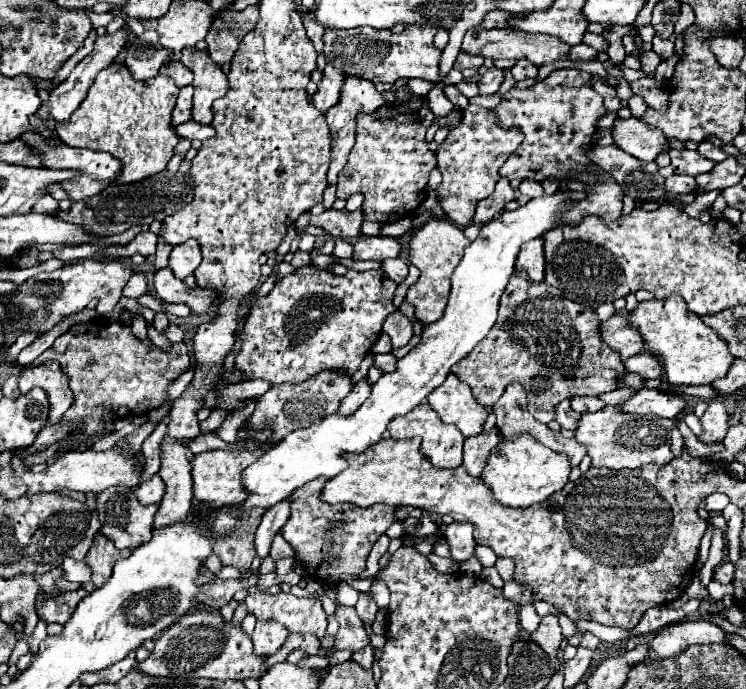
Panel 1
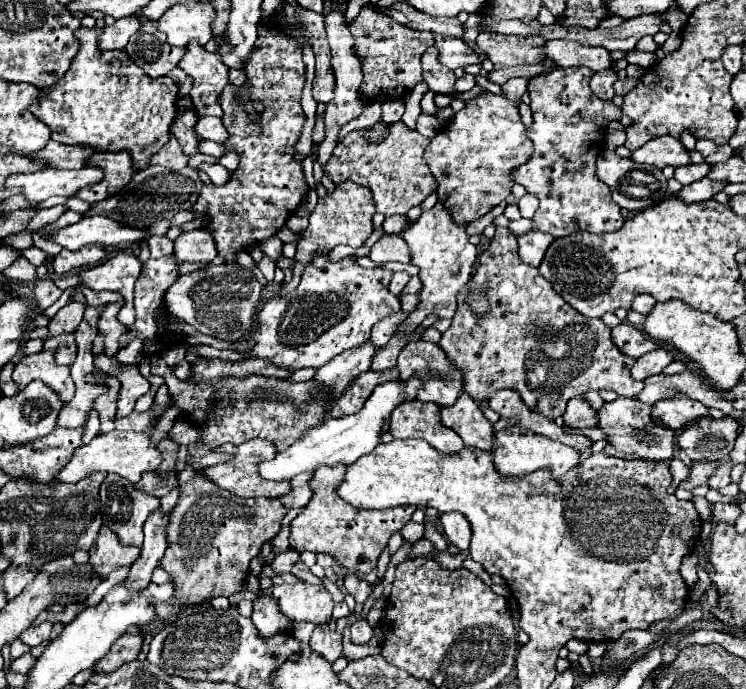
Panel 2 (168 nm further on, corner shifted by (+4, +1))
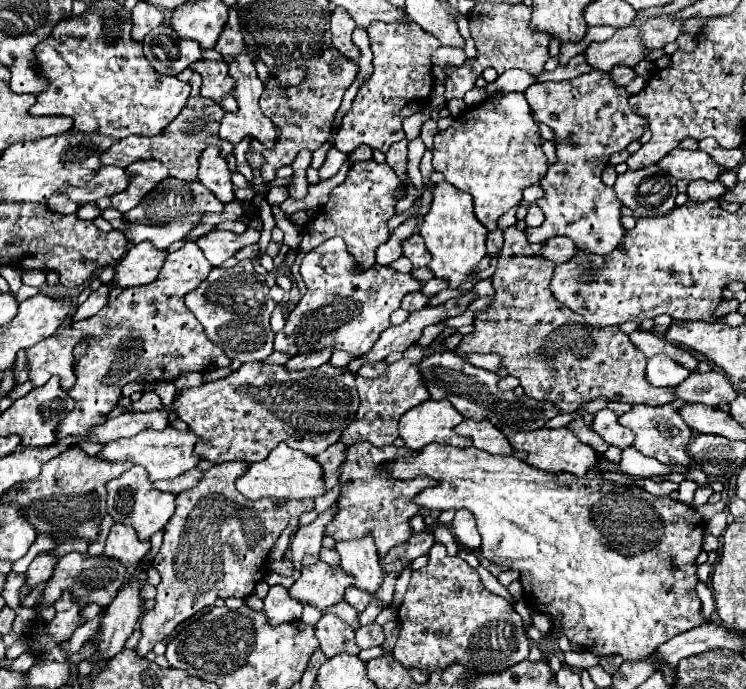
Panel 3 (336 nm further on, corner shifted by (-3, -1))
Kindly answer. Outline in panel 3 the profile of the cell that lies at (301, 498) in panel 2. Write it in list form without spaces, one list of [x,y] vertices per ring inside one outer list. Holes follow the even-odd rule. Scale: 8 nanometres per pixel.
[[[336,442],[330,448],[326,448],[322,454],[316,456],[316,460],[318,460],[318,464],[322,466],[322,472],[324,472],[326,490],[332,490],[336,486],[336,482],[338,482],[338,476],[340,476],[338,468],[346,458],[344,450],[346,450],[346,446],[342,442]]]

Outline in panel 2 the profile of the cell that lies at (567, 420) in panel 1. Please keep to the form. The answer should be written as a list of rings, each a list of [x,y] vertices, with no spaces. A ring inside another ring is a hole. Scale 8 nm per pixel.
[[[577,396],[567,402],[563,420],[565,420],[565,426],[571,426],[571,428],[593,428],[597,426],[597,412],[589,406],[585,396]]]

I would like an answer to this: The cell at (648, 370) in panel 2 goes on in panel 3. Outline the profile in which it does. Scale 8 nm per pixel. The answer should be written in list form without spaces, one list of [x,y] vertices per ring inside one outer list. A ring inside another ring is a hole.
[[[658,354],[658,356],[648,358],[646,380],[652,386],[664,386],[664,388],[676,386],[684,378],[688,378],[688,374],[690,372],[682,364],[676,364],[676,360],[672,360],[672,358],[664,356],[664,354]]]

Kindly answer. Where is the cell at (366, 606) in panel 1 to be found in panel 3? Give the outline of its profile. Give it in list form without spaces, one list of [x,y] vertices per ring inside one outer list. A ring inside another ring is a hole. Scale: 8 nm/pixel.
[[[370,536],[360,540],[338,542],[336,550],[340,554],[342,570],[354,578],[356,588],[374,594],[382,586],[384,572],[378,564],[376,546]]]

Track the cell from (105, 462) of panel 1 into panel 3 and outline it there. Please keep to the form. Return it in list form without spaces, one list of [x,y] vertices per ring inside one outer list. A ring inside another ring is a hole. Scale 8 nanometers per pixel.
[[[168,426],[166,430],[146,430],[140,432],[132,438],[120,438],[120,440],[112,440],[108,444],[104,444],[104,448],[98,452],[100,460],[108,460],[108,462],[132,462],[138,464],[142,468],[146,468],[148,478],[156,480],[164,480],[164,478],[174,478],[180,476],[186,470],[192,470],[198,464],[198,458],[192,454],[192,448],[196,444],[196,436],[192,432],[178,432],[176,428]]]

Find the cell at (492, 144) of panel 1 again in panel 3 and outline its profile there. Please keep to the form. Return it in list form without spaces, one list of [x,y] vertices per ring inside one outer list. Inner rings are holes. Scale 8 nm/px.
[[[524,92],[488,96],[475,109],[476,117],[472,106],[458,116],[450,128],[436,134],[432,166],[436,172],[444,174],[446,182],[472,194],[478,222],[488,230],[494,230],[498,218],[522,202],[522,190],[538,184],[540,176],[546,174],[548,160],[540,148],[542,136],[532,120],[532,110]]]

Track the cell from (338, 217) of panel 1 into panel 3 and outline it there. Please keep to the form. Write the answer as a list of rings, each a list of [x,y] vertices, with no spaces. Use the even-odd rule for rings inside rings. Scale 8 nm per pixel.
[[[370,160],[370,162],[354,164],[350,168],[346,180],[330,192],[328,204],[324,208],[320,208],[318,214],[302,230],[302,244],[300,244],[296,260],[292,264],[292,276],[296,280],[300,294],[304,294],[304,282],[298,272],[302,256],[332,236],[340,236],[346,242],[348,252],[356,258],[356,262],[362,268],[370,268],[374,264],[376,248],[380,244],[384,244],[390,236],[386,222],[394,216],[394,204],[396,204],[394,190],[400,186],[402,184],[400,184],[398,176],[394,174],[394,170],[388,164],[378,164],[378,162]]]

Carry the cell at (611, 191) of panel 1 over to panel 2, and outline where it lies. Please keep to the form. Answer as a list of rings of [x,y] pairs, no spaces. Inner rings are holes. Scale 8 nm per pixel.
[[[577,66],[569,70],[555,68],[545,76],[529,80],[533,112],[529,138],[535,150],[527,166],[521,166],[521,170],[513,174],[513,180],[539,200],[533,230],[549,232],[555,238],[573,232],[617,232],[625,222],[621,208],[611,198],[609,186],[595,174],[595,162],[603,150],[607,126],[613,120],[621,120],[621,108],[591,92],[591,76],[591,70]]]

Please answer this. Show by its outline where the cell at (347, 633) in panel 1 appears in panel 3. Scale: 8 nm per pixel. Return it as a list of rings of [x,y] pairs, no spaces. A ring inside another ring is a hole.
[[[372,622],[372,624],[366,624],[362,626],[358,632],[356,632],[356,644],[360,648],[370,648],[370,646],[380,646],[384,642],[384,632],[382,632],[382,626]]]

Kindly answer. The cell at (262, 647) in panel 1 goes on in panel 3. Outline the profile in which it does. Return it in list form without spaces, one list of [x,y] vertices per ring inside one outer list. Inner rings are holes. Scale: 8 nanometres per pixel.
[[[272,586],[268,596],[264,598],[264,614],[268,618],[268,624],[278,626],[284,622],[300,620],[302,606],[298,600],[288,596],[288,590],[284,586]]]

